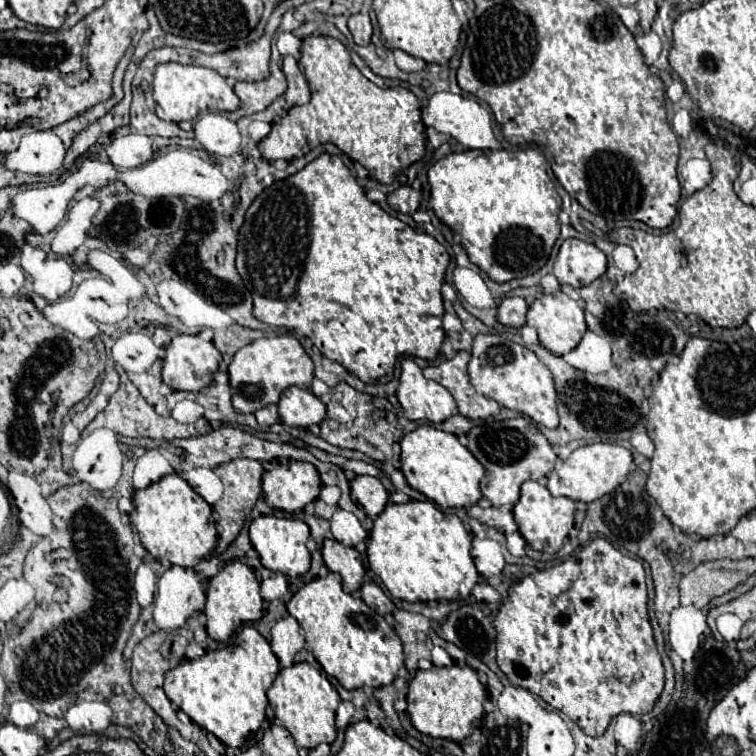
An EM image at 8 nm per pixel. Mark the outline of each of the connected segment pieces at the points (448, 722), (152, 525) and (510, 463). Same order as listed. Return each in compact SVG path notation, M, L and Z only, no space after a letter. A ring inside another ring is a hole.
M448 666L430 670L418 670L408 688L408 714L416 730L432 738L446 738L460 742L474 732L478 720L482 720L486 688L478 680L478 674L468 666Z
M168 474L156 484L136 490L132 502L134 510L130 512L130 524L136 528L146 552L156 560L166 560L182 568L194 568L216 548L218 532L212 518L212 506L204 504L204 500L196 496L182 476Z
M524 416L514 420L488 420L480 426L474 426L468 432L466 448L474 458L486 468L486 478L482 480L482 494L490 500L494 508L514 506L520 498L520 484L526 480L540 480L554 470L556 454L544 438L544 434Z

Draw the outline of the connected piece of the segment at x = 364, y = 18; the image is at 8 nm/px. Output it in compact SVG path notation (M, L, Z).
M358 12L348 18L348 30L354 36L354 42L360 46L368 46L372 38L372 24L368 12Z

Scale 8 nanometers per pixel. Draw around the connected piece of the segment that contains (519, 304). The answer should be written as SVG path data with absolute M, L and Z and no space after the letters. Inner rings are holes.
M508 296L500 302L498 306L498 322L510 328L522 328L526 324L526 310L528 304L524 298L518 296Z

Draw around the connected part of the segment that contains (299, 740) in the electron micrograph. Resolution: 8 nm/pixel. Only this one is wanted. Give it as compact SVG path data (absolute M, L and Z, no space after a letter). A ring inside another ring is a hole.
M308 662L282 668L272 688L268 690L268 702L274 710L273 723L284 726L292 734L298 748L308 750L316 748L322 742L332 744L336 740L335 713L340 701L337 690L328 679Z

